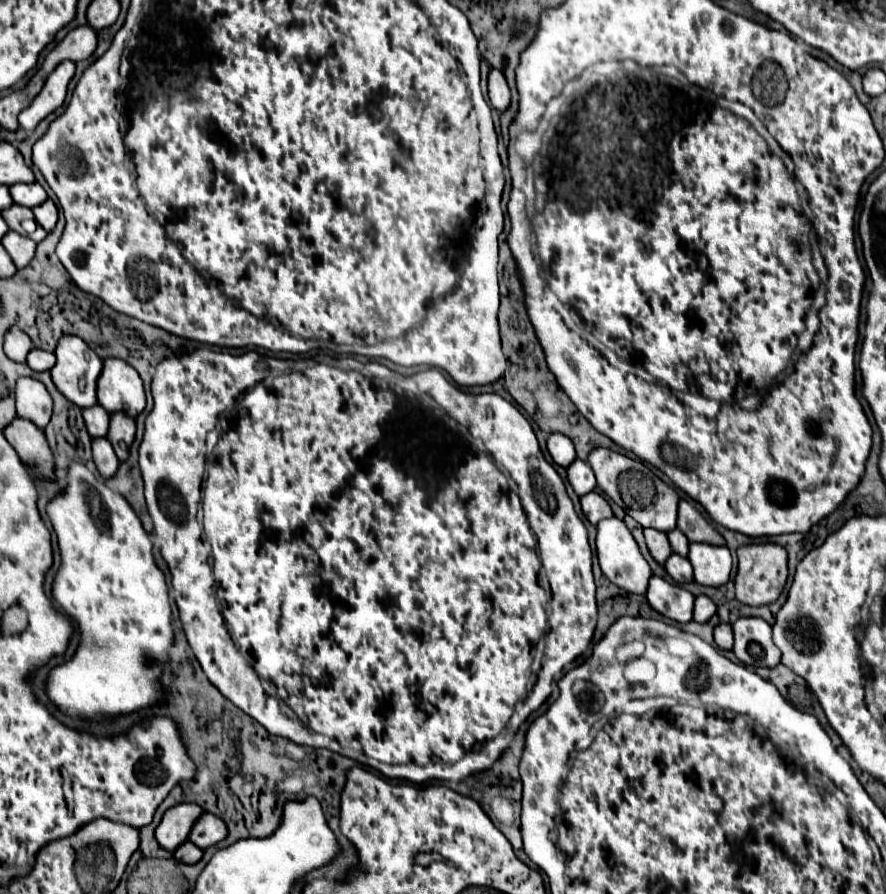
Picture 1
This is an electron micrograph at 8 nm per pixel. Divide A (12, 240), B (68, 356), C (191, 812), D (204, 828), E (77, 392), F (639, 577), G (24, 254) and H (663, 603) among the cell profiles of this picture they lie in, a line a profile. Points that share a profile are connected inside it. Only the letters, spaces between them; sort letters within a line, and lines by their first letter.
A G
B E
C
D
F
H

